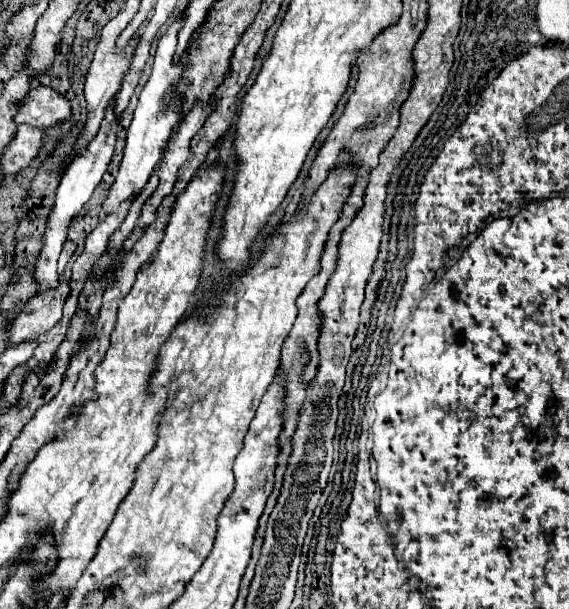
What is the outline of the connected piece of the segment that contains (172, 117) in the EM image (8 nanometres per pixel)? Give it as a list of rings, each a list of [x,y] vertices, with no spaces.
[[[181,16],[169,26],[169,30],[159,38],[159,46],[155,52],[155,64],[153,64],[153,72],[147,80],[147,84],[143,86],[141,94],[139,94],[139,104],[135,108],[133,120],[127,128],[127,140],[125,140],[125,152],[123,152],[123,160],[119,164],[119,172],[115,182],[111,184],[111,190],[107,194],[107,198],[101,204],[101,214],[109,214],[115,212],[115,208],[119,208],[119,204],[123,200],[127,200],[127,196],[135,196],[137,192],[143,190],[145,182],[149,180],[155,164],[161,158],[161,150],[165,148],[169,136],[173,134],[175,124],[179,122],[179,112],[181,112],[181,102],[179,98],[171,92],[171,86],[179,80],[181,72],[183,72],[183,60],[179,60],[177,64],[173,64],[173,54],[175,54],[175,46],[177,46],[177,32],[181,26]]]

